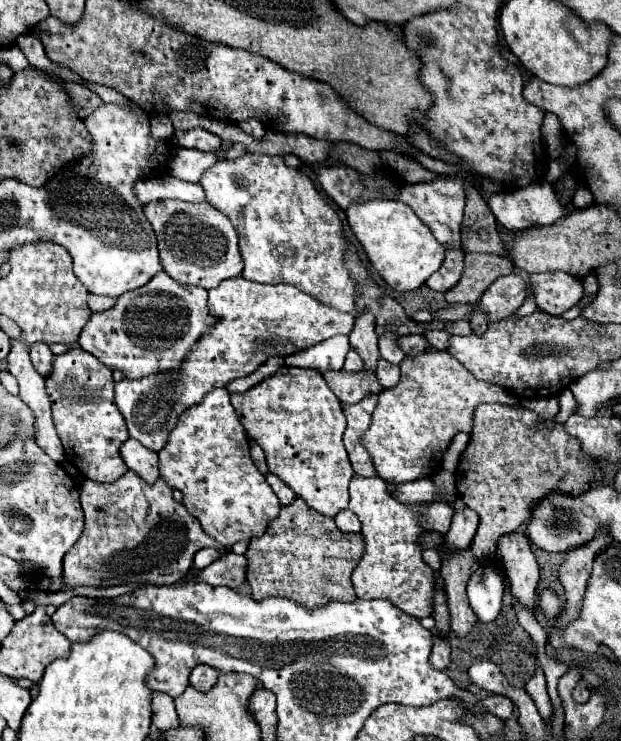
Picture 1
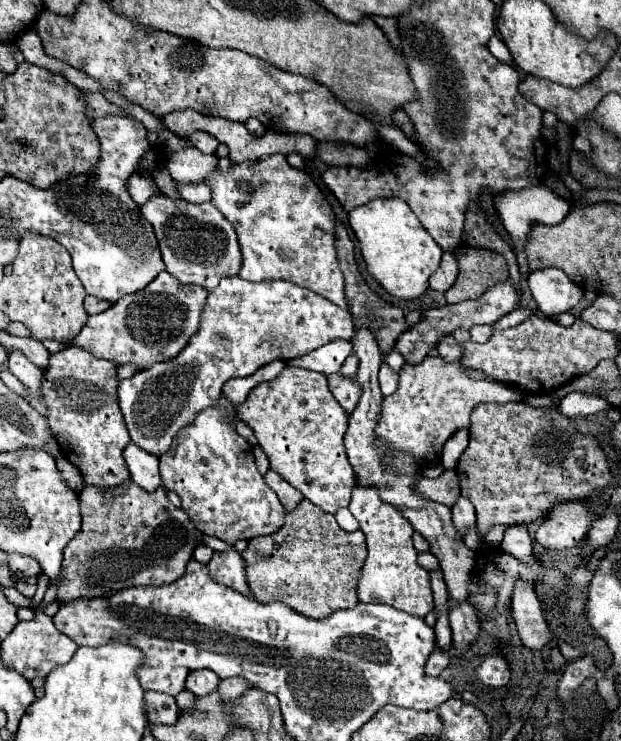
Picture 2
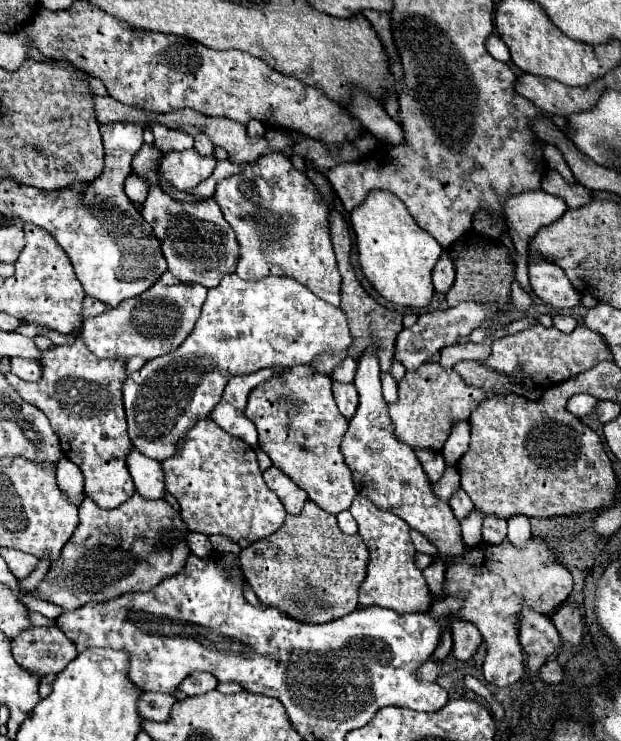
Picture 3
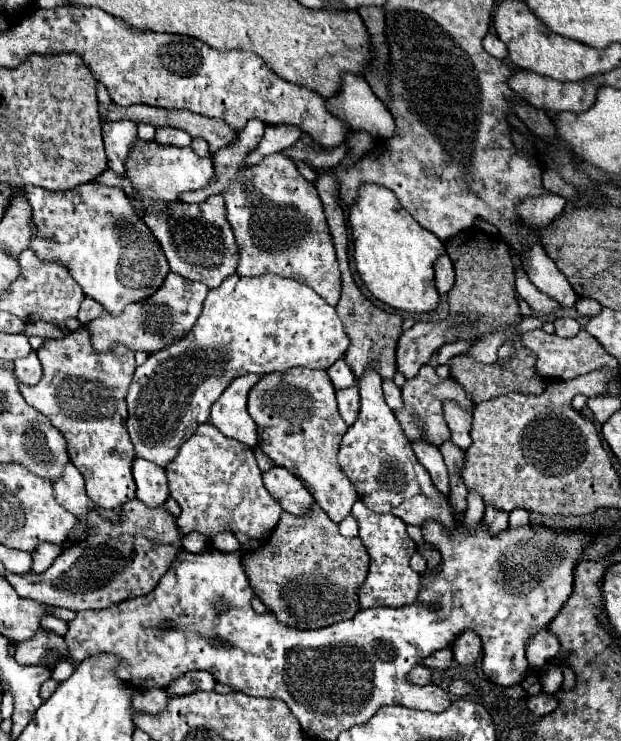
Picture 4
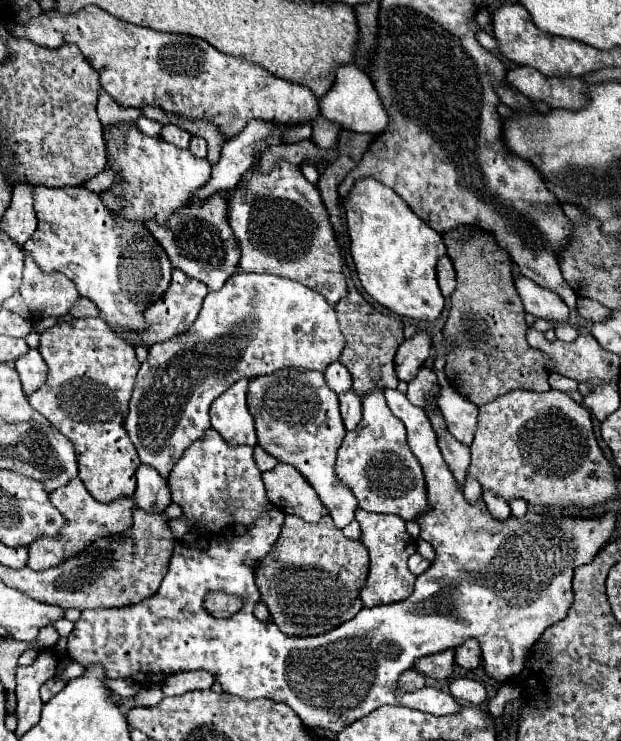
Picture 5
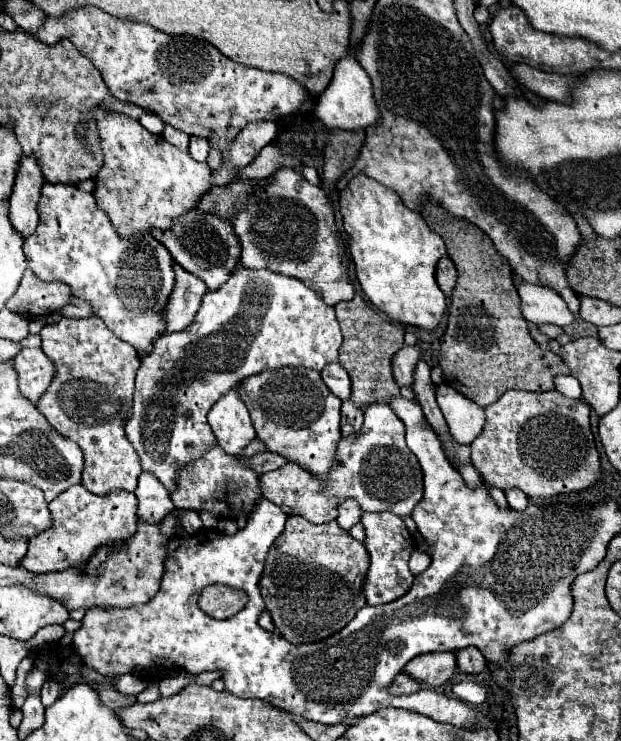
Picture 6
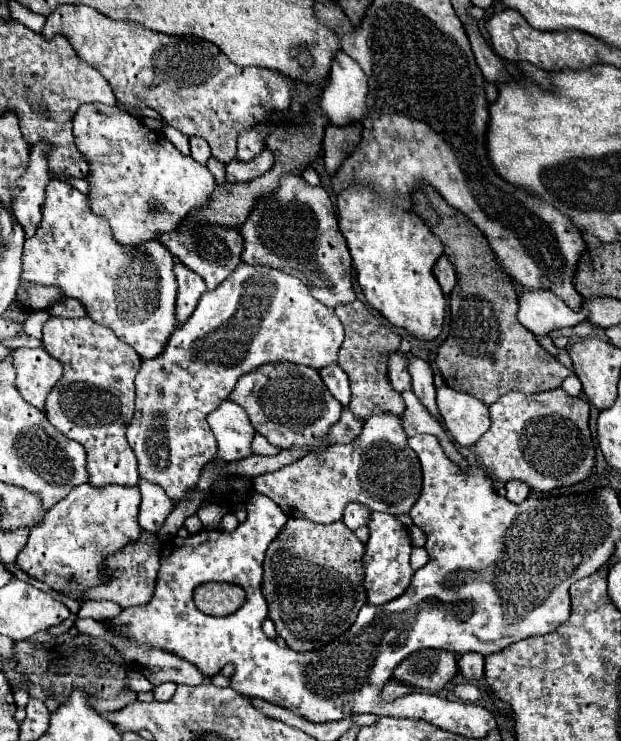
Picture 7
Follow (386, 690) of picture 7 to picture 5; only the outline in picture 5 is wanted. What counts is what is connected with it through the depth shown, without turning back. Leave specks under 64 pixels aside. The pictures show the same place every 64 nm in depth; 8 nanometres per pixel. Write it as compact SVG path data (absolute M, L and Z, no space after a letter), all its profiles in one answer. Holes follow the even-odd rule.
M410 668L408 672L404 672L404 676L400 676L400 688L402 690L418 690L426 686L426 676L414 668Z

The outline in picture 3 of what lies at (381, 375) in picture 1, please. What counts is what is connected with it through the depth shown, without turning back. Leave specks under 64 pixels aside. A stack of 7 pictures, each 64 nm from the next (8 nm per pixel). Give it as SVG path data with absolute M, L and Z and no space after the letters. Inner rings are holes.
M384 372L380 378L382 378L382 394L384 394L384 400L386 402L396 400L396 396L398 396L398 382L394 380L394 376L390 372Z

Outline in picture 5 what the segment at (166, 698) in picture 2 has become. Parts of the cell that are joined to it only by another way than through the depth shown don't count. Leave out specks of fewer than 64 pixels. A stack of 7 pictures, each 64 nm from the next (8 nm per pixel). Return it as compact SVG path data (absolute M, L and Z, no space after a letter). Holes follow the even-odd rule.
M154 684L152 688L140 688L138 694L134 696L134 706L144 706L144 708L152 708L158 706L164 700L164 692L158 684Z

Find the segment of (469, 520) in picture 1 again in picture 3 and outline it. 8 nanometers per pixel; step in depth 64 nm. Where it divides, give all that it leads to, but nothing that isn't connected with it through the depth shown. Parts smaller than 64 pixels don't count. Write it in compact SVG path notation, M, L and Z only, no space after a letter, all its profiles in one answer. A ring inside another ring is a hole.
M458 490L458 492L452 496L452 500L450 500L450 508L452 508L456 520L462 522L464 518L468 518L468 516L472 514L474 504L472 504L472 500L468 498L468 494L464 494L464 490Z

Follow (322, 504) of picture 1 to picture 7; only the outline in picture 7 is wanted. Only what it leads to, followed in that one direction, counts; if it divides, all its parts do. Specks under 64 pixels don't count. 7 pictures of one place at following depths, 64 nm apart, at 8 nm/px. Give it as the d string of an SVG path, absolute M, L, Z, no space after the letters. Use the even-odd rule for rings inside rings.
M266 364L260 372L242 376L230 398L248 412L254 430L272 446L280 450L306 448L310 454L320 454L328 448L328 432L340 420L342 412L340 402L328 392L320 374L298 364ZM350 502L346 504L344 508L344 516L342 516L342 522L350 528L350 530L356 530L358 526L364 526L368 522L368 516L370 516L370 510L356 504L356 502Z

